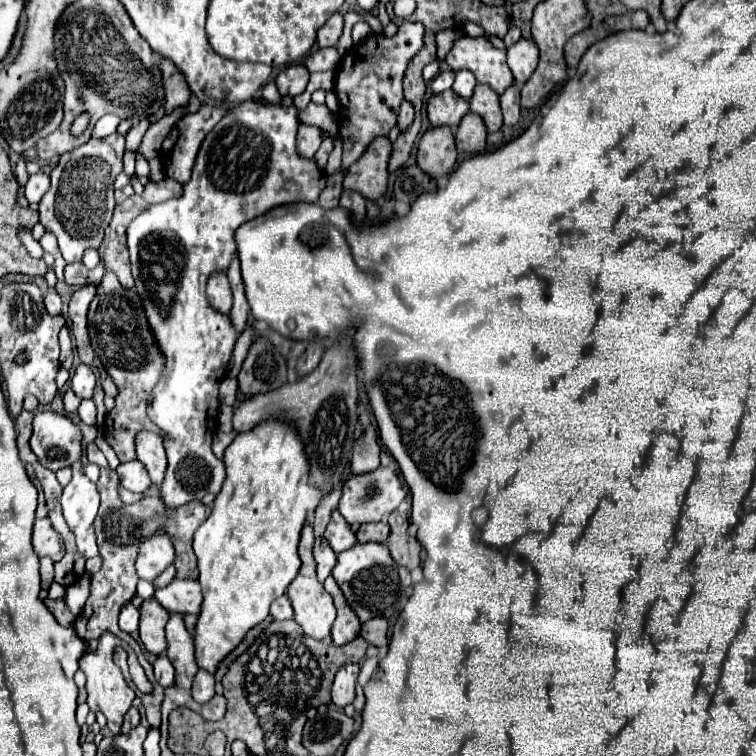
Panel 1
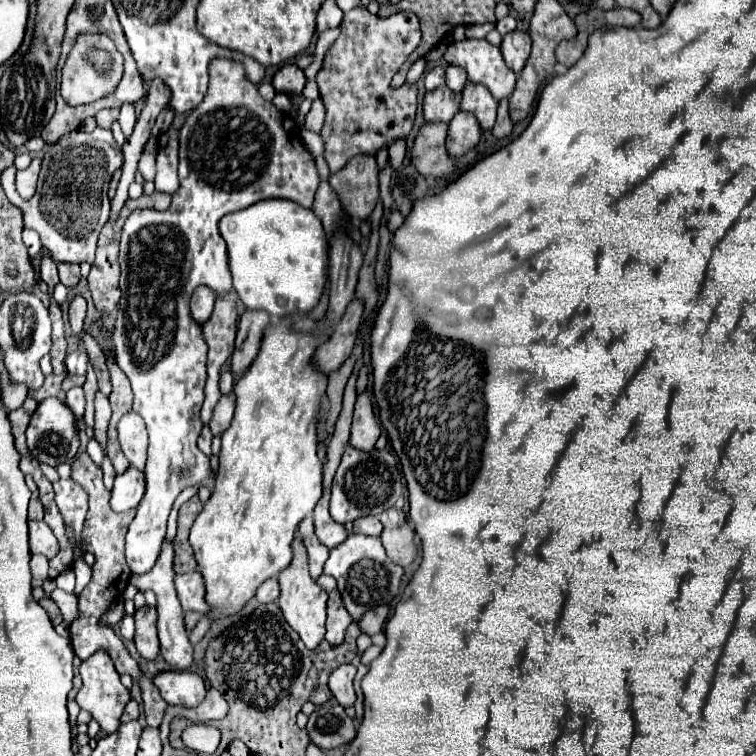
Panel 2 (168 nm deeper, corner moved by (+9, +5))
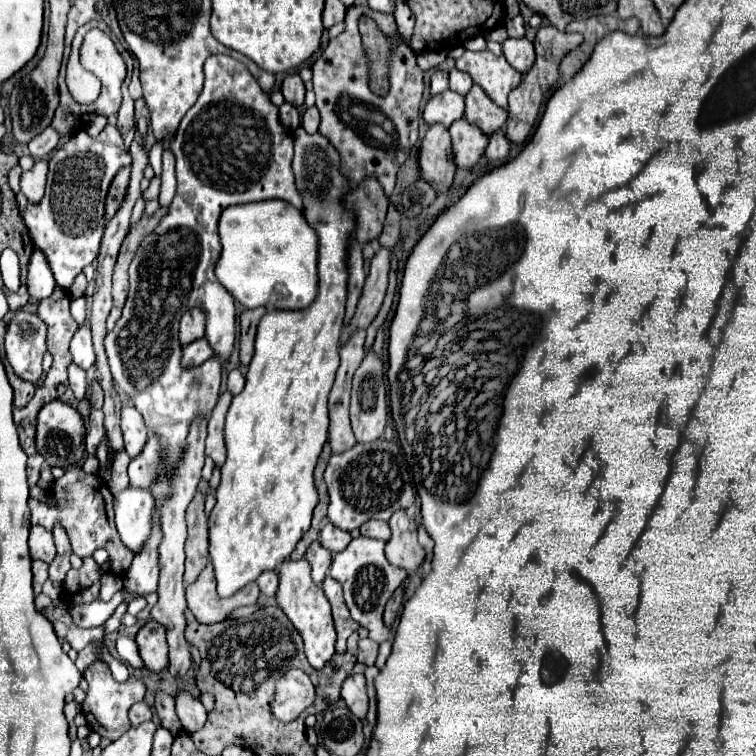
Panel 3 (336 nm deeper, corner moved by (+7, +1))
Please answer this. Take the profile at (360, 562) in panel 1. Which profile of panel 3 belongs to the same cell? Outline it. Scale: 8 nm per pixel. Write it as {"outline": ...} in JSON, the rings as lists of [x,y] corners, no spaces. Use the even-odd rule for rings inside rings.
{"outline":[[[370,537],[352,539],[344,551],[334,555],[330,565],[330,575],[342,585],[344,601],[350,609],[352,619],[370,631],[370,639],[376,643],[390,639],[392,631],[390,627],[382,625],[382,613],[384,613],[386,601],[404,581],[406,571],[388,563],[388,559],[384,557],[384,541],[370,539]]]}

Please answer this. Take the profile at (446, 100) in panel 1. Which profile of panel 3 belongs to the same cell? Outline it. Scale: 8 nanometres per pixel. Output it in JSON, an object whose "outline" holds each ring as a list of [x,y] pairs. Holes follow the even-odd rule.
{"outline":[[[454,91],[440,93],[426,103],[422,117],[428,125],[440,123],[444,127],[450,127],[456,119],[464,117],[464,97]]]}

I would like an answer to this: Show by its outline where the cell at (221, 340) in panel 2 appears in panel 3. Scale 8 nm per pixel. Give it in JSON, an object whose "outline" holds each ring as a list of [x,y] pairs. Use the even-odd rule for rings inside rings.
{"outline":[[[196,339],[192,341],[188,347],[184,347],[184,355],[182,355],[182,365],[184,367],[194,367],[194,365],[200,365],[204,363],[206,359],[212,359],[216,357],[216,353],[212,351],[208,339]]]}

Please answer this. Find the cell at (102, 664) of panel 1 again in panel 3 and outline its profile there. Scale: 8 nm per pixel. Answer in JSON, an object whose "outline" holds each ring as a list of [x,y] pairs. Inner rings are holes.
{"outline":[[[94,661],[86,671],[84,677],[88,681],[88,693],[86,699],[82,703],[82,713],[88,715],[88,719],[92,721],[92,731],[100,733],[102,737],[108,737],[110,741],[118,739],[122,733],[126,733],[130,729],[130,721],[128,721],[128,709],[130,705],[138,703],[144,699],[144,683],[130,676],[126,682],[118,682],[112,677],[112,671],[106,663],[102,661]]]}

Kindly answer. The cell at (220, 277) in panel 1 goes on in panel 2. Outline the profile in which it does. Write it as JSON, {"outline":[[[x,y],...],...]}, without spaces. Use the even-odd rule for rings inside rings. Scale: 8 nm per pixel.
{"outline":[[[198,287],[190,299],[190,315],[194,317],[194,321],[198,321],[200,325],[206,323],[214,309],[214,301],[216,295],[208,287]]]}

